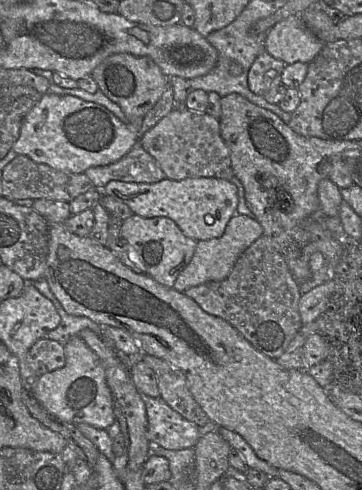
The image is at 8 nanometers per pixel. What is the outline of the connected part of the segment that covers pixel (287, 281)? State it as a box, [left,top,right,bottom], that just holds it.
[184,235,303,360]

